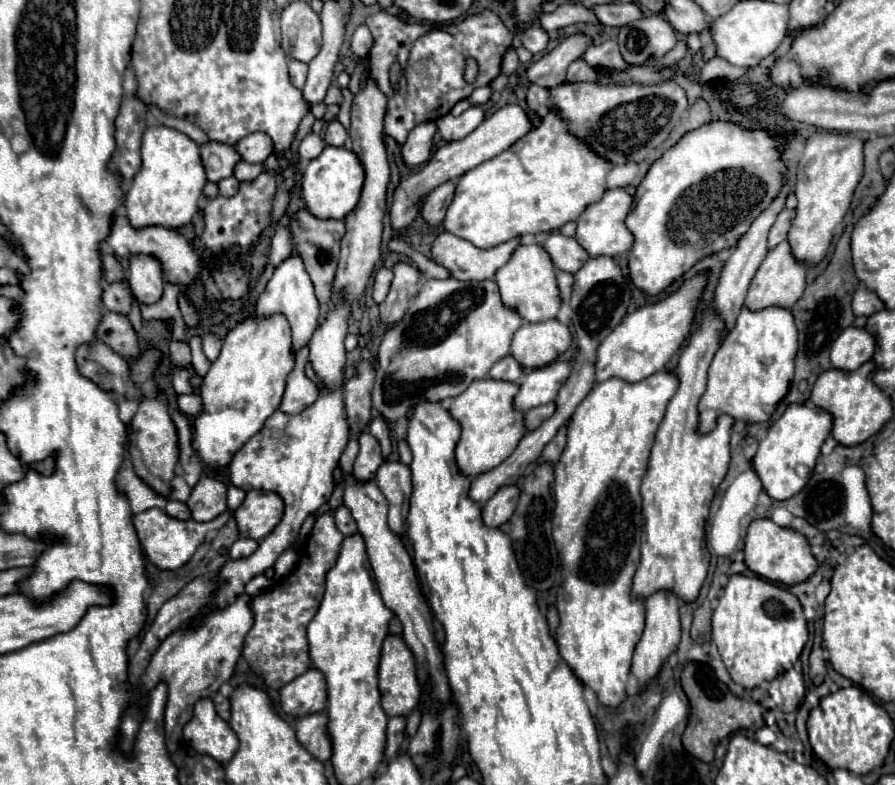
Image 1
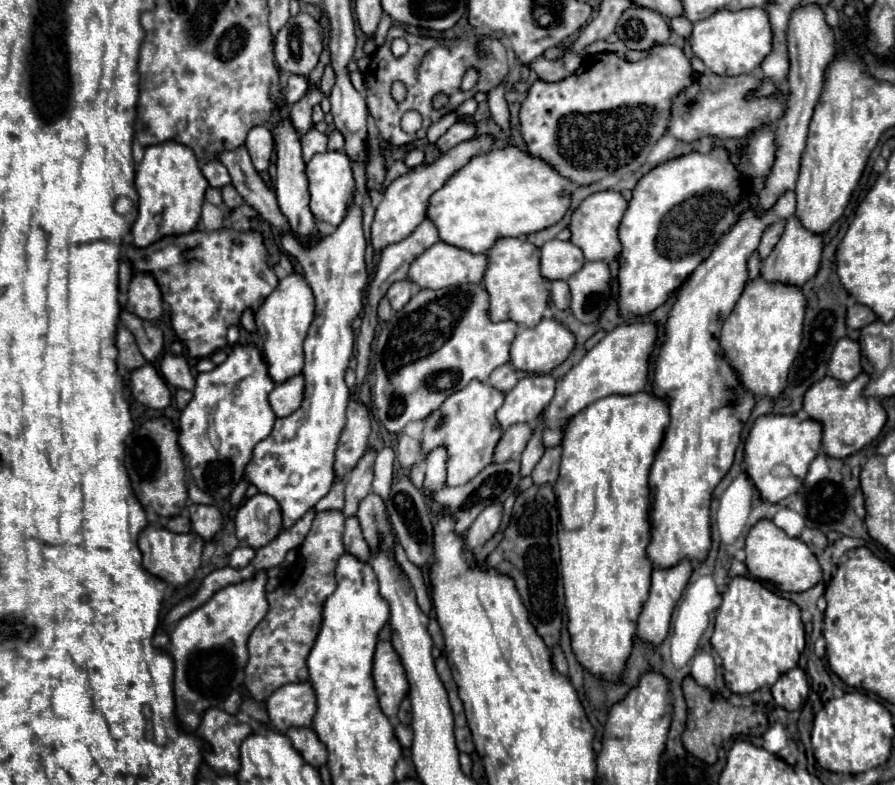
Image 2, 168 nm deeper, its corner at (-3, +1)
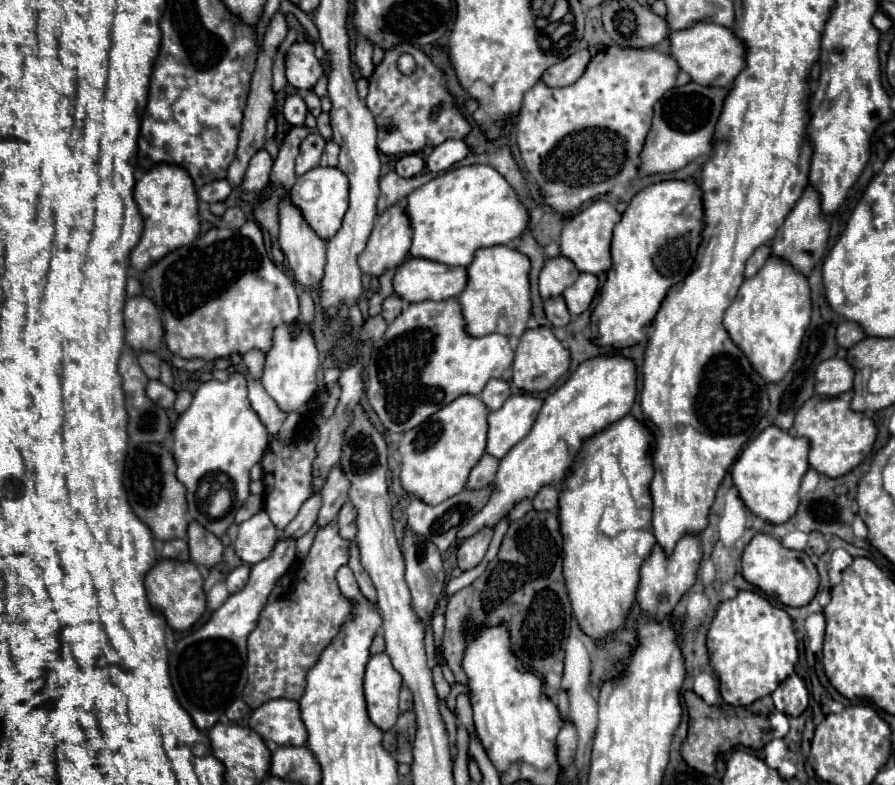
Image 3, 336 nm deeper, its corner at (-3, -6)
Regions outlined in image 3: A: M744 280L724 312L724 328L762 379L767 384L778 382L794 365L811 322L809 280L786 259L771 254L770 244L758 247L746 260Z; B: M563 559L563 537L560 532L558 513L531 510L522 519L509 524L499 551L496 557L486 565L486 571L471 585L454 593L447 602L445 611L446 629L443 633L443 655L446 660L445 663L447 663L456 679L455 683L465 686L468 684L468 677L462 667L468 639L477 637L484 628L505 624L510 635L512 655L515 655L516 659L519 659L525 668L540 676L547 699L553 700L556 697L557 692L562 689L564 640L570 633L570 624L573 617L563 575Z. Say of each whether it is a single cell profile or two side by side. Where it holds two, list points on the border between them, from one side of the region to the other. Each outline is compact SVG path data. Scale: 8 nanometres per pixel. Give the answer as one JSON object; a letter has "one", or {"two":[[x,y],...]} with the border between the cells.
{"A":{"two":[[770,253],[763,265],[753,275],[744,279]]},"B":"one"}

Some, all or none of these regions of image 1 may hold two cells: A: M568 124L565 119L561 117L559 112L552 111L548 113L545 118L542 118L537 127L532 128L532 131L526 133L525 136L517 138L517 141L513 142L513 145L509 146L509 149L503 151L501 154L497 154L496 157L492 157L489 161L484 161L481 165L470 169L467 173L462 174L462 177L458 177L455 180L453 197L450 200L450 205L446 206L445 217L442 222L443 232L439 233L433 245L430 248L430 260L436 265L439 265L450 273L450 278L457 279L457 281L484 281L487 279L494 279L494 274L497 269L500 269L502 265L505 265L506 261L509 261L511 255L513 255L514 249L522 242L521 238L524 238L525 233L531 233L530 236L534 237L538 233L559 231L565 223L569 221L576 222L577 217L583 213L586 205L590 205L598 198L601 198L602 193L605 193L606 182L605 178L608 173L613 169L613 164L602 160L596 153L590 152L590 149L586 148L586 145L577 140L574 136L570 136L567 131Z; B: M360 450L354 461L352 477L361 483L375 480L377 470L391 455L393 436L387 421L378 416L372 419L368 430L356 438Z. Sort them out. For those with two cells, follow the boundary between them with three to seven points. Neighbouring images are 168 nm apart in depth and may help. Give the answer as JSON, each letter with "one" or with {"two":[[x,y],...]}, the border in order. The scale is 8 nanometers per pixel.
{"A":{"two":[[443,231],[451,232],[480,248],[490,248],[501,242],[516,237],[520,238]]},"B":{"two":[[368,430],[380,444],[380,453],[384,460]]}}

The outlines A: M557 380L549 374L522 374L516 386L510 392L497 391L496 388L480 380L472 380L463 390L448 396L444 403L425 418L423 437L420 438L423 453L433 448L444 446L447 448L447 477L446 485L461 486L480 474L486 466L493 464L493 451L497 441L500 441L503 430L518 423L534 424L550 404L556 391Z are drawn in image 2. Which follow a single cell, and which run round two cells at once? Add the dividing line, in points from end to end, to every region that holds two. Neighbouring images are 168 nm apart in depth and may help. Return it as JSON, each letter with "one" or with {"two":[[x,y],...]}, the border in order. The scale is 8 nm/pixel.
{"A":{"two":[[505,393],[503,402],[495,411],[496,421],[503,429]]}}

